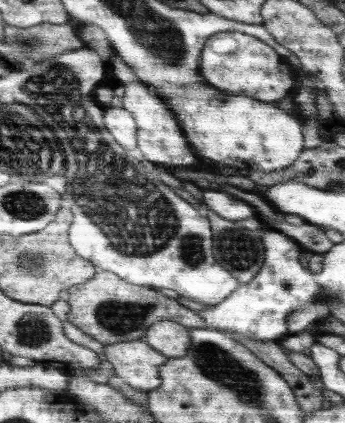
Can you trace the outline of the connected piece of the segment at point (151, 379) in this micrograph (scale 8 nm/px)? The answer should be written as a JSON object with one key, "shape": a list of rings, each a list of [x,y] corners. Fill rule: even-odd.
{"shape":[[[143,339],[106,345],[101,357],[130,387],[146,393],[159,387],[160,367],[169,361]]]}

